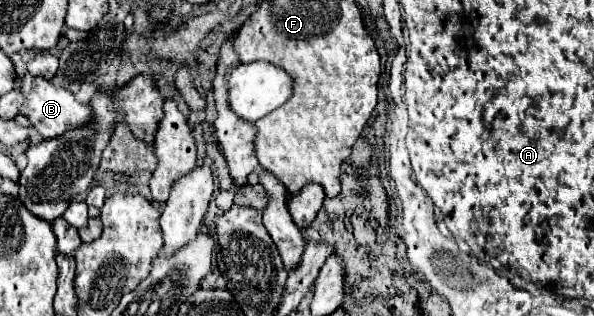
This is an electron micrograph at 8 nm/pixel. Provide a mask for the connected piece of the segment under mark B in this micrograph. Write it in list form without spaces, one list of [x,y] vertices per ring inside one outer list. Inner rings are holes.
[[[26,73],[26,77],[22,79],[22,87],[20,91],[26,97],[26,105],[22,107],[22,113],[32,121],[32,125],[38,129],[38,133],[44,139],[52,139],[52,137],[60,137],[68,131],[74,129],[82,129],[86,125],[90,125],[94,121],[94,111],[90,105],[82,105],[76,101],[76,97],[62,87],[54,87],[52,81],[42,79],[42,77],[32,77]]]

